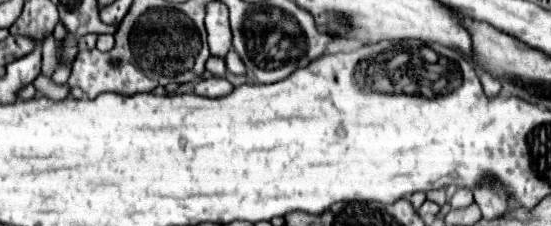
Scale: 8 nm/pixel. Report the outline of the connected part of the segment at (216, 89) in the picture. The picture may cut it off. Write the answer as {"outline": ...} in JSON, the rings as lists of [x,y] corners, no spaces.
{"outline":[[[217,76],[199,80],[195,84],[195,94],[199,94],[199,96],[211,96],[211,98],[223,96],[223,94],[227,94],[231,90],[233,90],[233,86],[225,78],[217,78]]]}

